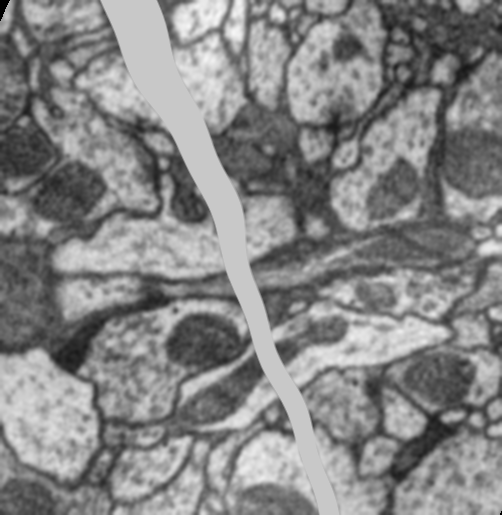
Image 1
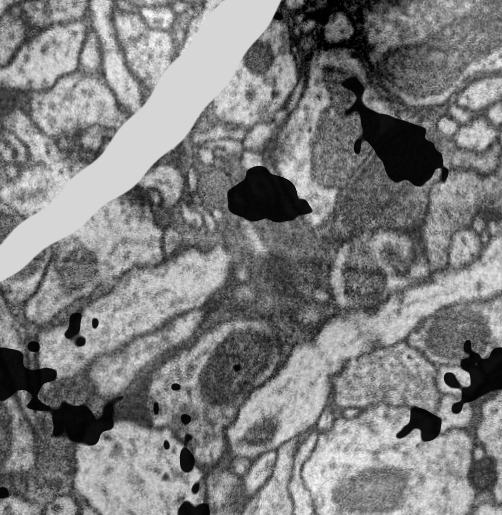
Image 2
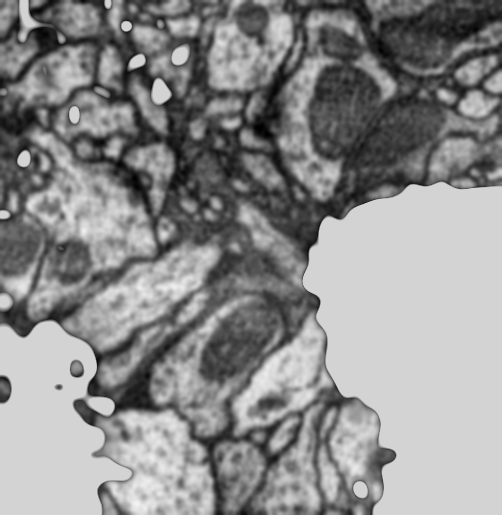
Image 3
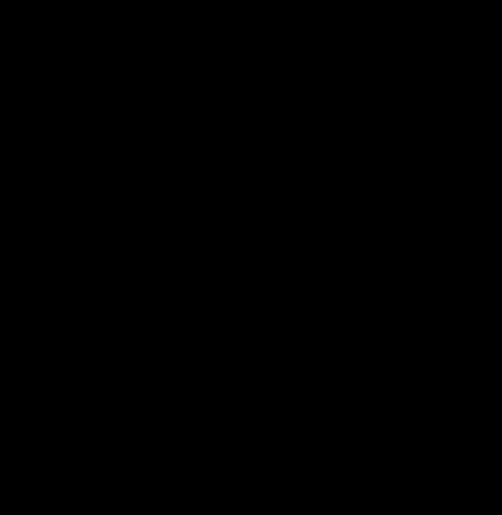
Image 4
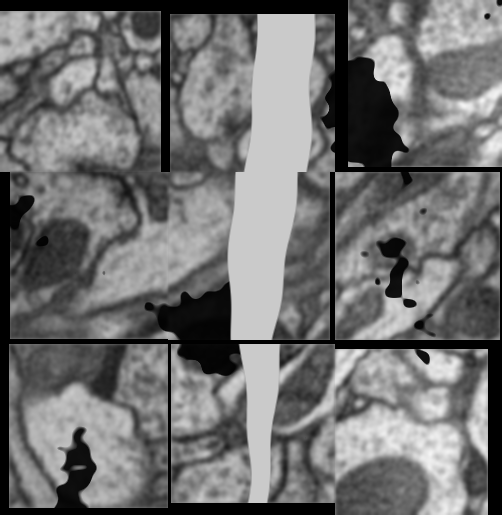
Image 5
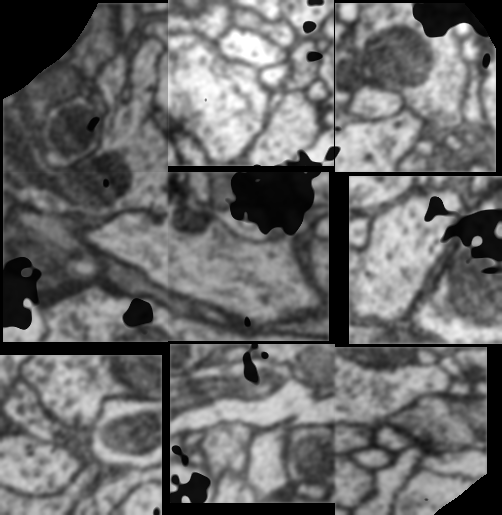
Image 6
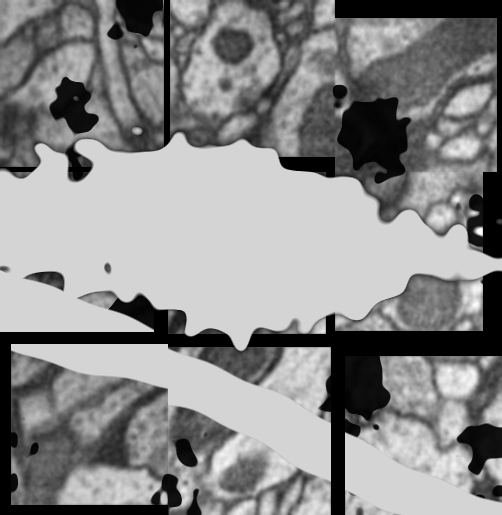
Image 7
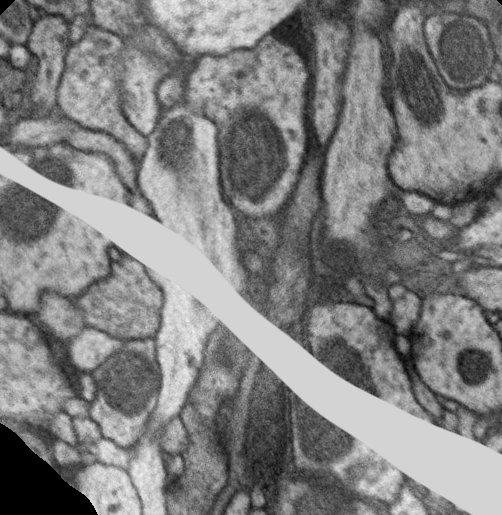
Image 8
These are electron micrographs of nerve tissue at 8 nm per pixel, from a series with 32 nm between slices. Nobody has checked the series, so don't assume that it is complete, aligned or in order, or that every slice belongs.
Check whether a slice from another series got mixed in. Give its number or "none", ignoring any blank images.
none

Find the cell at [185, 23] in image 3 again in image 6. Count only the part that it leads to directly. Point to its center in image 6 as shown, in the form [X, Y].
[317, 92]

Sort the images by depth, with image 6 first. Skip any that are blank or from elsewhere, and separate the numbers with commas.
6, 5, 1, 8, 7, 2, 3

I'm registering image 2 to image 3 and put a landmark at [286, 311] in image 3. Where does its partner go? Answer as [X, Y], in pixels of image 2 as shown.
[276, 345]

